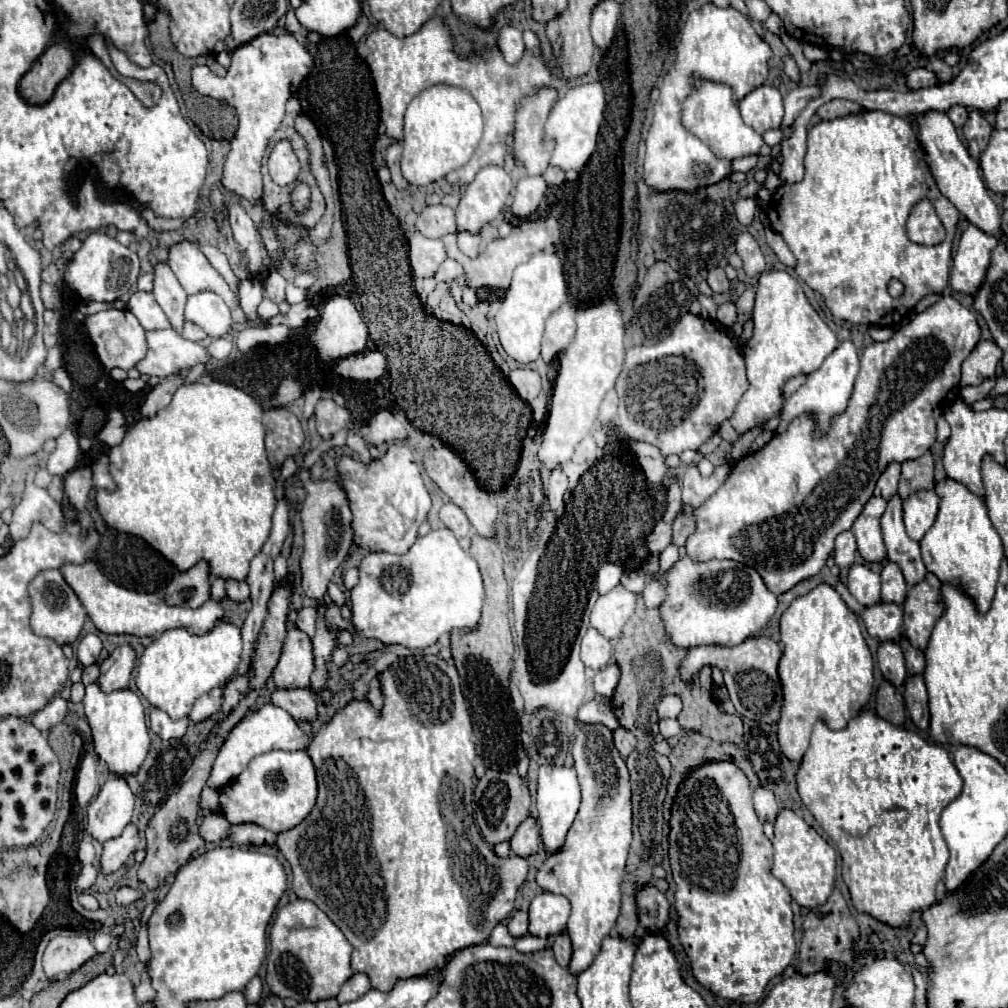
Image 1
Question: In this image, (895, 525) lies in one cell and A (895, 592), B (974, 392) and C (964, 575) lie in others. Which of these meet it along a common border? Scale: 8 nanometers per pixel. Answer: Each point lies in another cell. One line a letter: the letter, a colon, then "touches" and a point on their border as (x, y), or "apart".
A: touches (901, 571)
B: apart
C: touches (921, 557)

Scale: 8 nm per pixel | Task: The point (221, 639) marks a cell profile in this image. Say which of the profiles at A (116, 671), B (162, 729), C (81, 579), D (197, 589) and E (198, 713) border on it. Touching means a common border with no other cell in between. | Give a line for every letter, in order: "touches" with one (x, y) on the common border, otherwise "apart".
A: touches (135, 668)
B: touches (167, 713)
C: touches (187, 630)
D: apart
E: touches (202, 695)

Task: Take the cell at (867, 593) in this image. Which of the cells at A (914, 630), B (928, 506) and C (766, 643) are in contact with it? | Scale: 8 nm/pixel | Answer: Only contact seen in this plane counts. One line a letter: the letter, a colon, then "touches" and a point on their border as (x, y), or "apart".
A: apart
B: apart
C: apart

